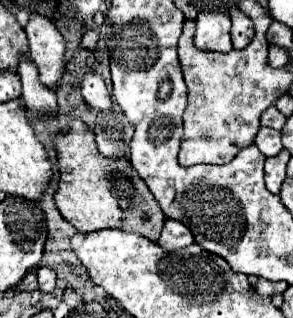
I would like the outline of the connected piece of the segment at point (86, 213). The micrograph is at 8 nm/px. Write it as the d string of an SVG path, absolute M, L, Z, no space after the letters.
M71 120L69 132L57 136L55 148L59 156L57 166L61 172L55 202L67 222L71 222L81 232L119 228L145 236L151 242L159 240L165 224L165 214L159 208L157 200L151 196L147 184L133 170L129 160L103 158L97 152L95 134L87 130L81 120Z

